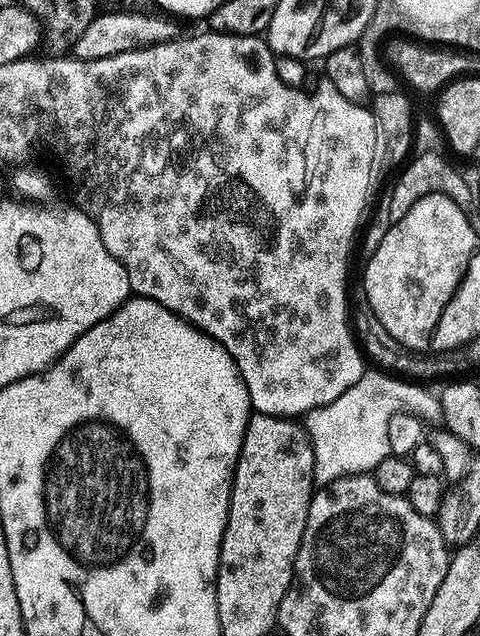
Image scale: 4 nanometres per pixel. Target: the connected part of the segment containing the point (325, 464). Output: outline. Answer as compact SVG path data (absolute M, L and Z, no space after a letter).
M372 368L365 369L358 384L350 384L350 388L346 388L338 400L330 400L330 404L303 415L302 425L312 442L317 483L327 484L351 474L375 471L379 462L392 454L386 428L390 428L390 416L394 414L414 414L425 424L443 423L440 400L435 393L415 386L420 385L415 381L388 374Z

